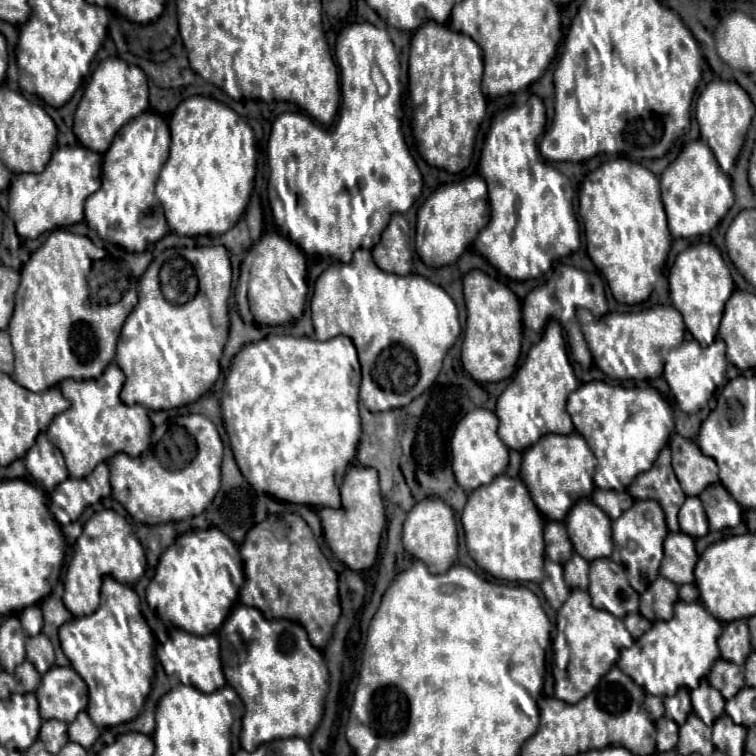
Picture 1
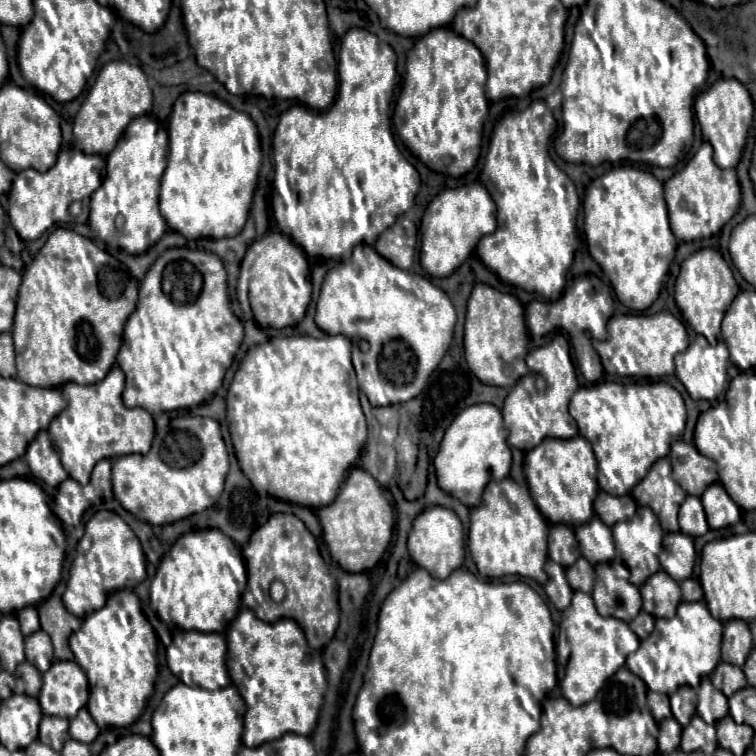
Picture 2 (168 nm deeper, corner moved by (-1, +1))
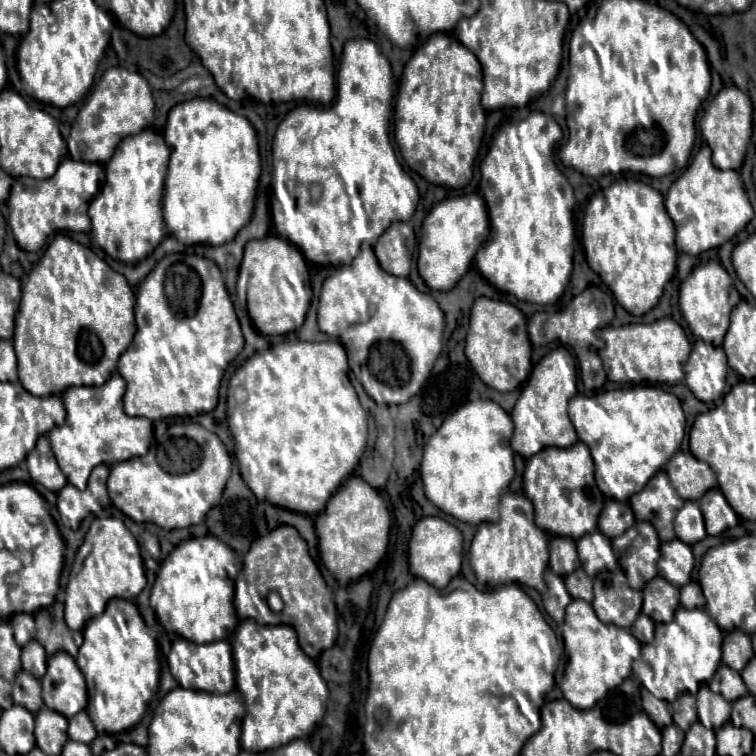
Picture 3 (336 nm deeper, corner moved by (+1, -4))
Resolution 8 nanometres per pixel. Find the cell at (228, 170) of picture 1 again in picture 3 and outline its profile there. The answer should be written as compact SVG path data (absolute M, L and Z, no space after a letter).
M190 99L170 109L164 139L172 151L164 191L166 229L184 245L224 245L250 223L260 179L258 139L250 121L212 99Z

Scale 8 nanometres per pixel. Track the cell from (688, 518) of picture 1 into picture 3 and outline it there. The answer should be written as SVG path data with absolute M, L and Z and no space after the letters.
M686 501L684 507L678 511L674 519L674 531L676 537L682 539L686 545L694 545L706 537L702 511L696 501Z

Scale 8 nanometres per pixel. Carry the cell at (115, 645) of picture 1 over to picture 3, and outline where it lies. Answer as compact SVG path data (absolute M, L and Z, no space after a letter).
M112 599L106 611L84 627L84 643L76 657L88 691L88 715L96 731L120 733L134 727L146 713L148 701L158 689L158 645L150 637L138 607L126 599Z

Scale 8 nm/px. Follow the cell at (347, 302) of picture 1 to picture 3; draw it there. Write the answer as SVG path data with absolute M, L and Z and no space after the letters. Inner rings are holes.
M364 247L360 251L360 255L354 259L354 269L344 267L344 269L338 269L334 275L326 277L322 285L322 293L320 293L318 325L320 325L320 331L324 331L326 335L332 335L344 345L350 369L354 371L356 379L362 383L366 393L378 405L408 403L410 397L414 397L424 385L424 381L428 379L430 369L442 351L444 313L436 305L436 301L424 293L418 293L408 279L394 277L382 271L374 257L372 247ZM386 343L396 345L396 349L392 351L388 359L384 357Z

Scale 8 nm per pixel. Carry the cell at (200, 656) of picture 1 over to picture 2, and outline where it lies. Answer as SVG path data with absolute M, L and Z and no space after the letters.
M180 630L174 634L172 644L166 650L168 668L186 686L200 686L204 690L218 690L230 684L226 670L226 638L222 634L200 634L196 630Z

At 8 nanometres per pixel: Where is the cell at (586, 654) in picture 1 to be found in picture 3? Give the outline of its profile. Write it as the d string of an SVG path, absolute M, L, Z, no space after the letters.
M574 599L570 607L566 607L562 637L567 659L560 689L564 697L578 709L592 709L610 689L618 687L624 679L638 679L634 675L634 661L642 655L642 647L650 645L638 643L638 639L634 639L634 635L622 627L602 623L596 617L592 605L582 599Z

